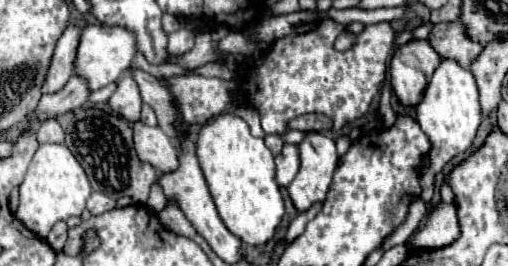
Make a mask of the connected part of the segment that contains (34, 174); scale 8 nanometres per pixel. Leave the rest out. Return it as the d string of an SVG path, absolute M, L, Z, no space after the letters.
M42 144L28 166L24 182L20 184L20 206L16 218L28 230L44 238L58 220L80 216L86 208L90 192L92 188L86 178L86 172L74 158L74 154L64 144Z

